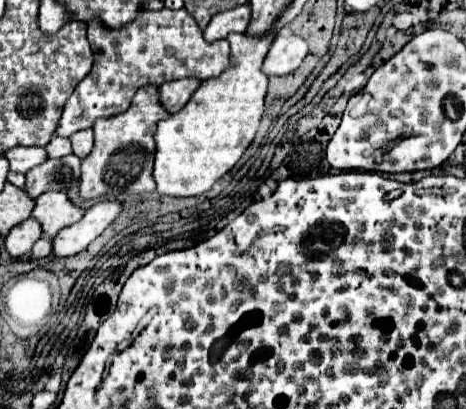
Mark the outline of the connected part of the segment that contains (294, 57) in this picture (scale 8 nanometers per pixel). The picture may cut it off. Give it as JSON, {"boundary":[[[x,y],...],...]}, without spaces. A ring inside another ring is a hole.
{"boundary":[[[282,32],[276,36],[276,40],[264,60],[262,72],[266,76],[290,74],[302,64],[302,60],[306,56],[308,56],[308,44],[296,34]]]}

